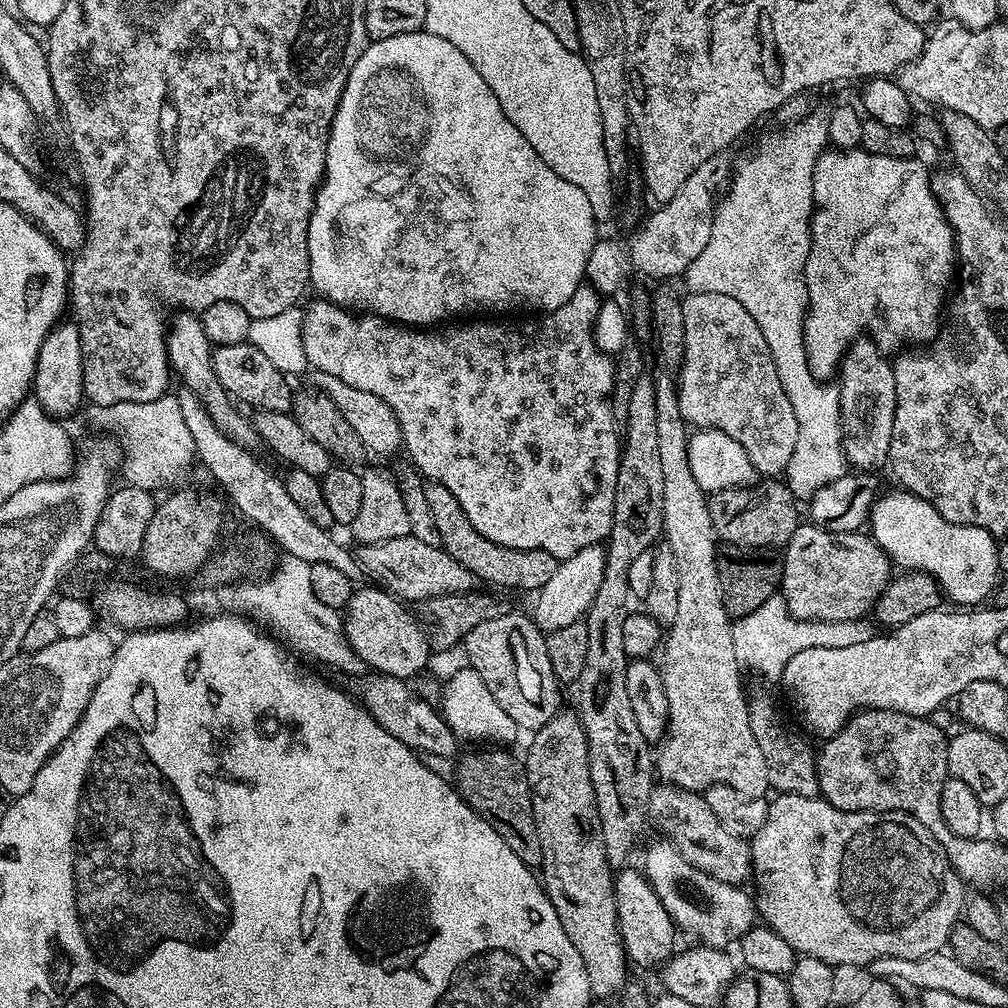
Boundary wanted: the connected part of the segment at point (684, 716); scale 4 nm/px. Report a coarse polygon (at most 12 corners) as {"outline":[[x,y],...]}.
{"outline":[[655,373],[663,539],[659,779],[770,792],[677,383]]}

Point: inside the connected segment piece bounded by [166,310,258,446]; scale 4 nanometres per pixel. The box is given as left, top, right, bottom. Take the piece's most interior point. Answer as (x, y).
(190, 353)

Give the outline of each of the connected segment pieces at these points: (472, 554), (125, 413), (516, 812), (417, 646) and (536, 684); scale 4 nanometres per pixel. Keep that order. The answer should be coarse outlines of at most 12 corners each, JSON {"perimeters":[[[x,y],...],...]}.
{"perimeters":[[[425,480],[440,547],[493,589],[539,593],[560,565],[474,530],[458,498]],[[180,401],[92,406],[120,435],[124,476],[157,490],[193,463]],[[508,750],[455,761],[456,791],[533,870],[532,790]],[[357,587],[344,636],[371,671],[411,681],[429,637],[397,597]],[[509,610],[464,636],[467,663],[517,729],[546,726],[562,685],[545,633]]]}

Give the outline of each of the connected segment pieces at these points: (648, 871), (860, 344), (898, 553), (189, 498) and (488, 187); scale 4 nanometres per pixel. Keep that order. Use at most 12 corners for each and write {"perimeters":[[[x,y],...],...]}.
{"perimeters":[[[656,838],[642,871],[677,929],[727,949],[758,920],[743,891]],[[867,335],[838,369],[844,455],[887,465],[893,361]],[[913,492],[875,497],[870,535],[956,606],[997,587],[1001,545]],[[180,488],[142,538],[154,575],[199,573],[221,539],[225,501]],[[372,40],[308,219],[317,297],[553,312],[598,239],[458,46]]]}

